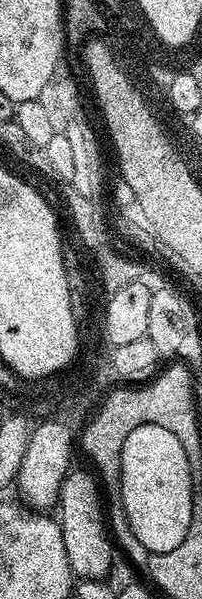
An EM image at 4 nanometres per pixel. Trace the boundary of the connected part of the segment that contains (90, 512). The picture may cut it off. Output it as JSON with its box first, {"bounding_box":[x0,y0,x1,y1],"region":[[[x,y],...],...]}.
{"bounding_box":[56,469,115,581],"region":[[[72,469],[61,483],[56,504],[56,519],[64,535],[64,547],[68,551],[68,563],[75,578],[101,581],[109,578],[114,565],[115,546],[108,532],[102,489],[97,478],[89,471]]]}

